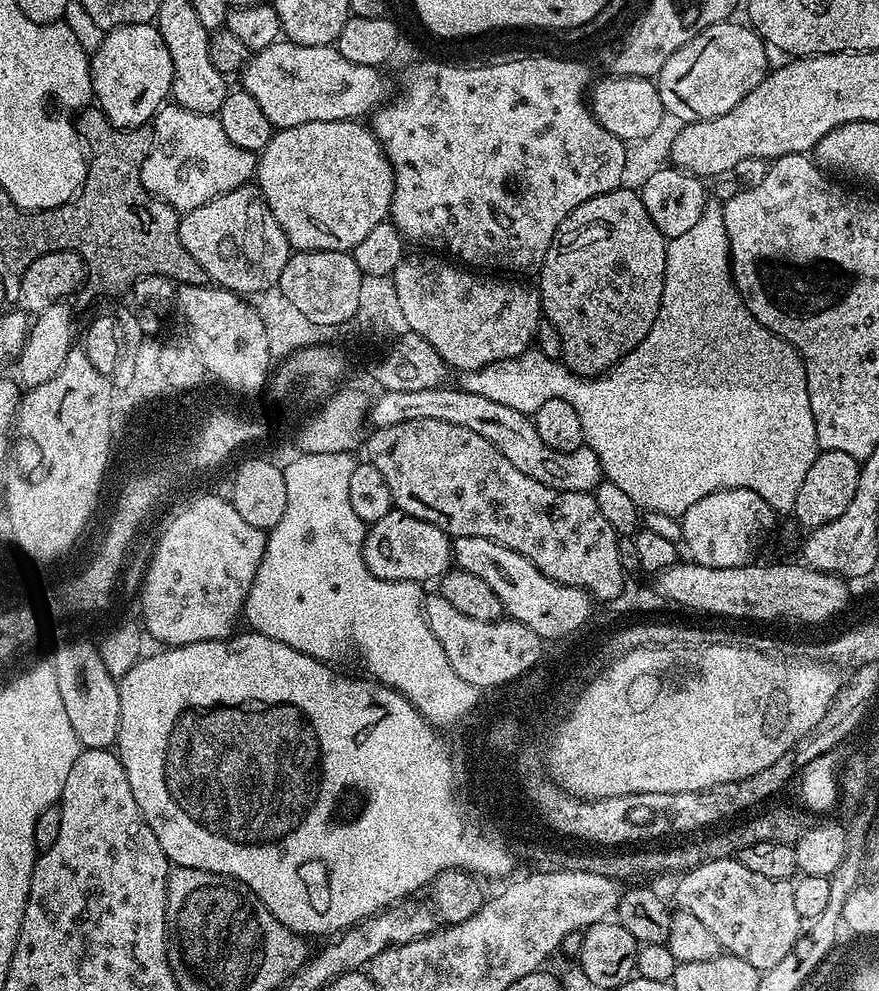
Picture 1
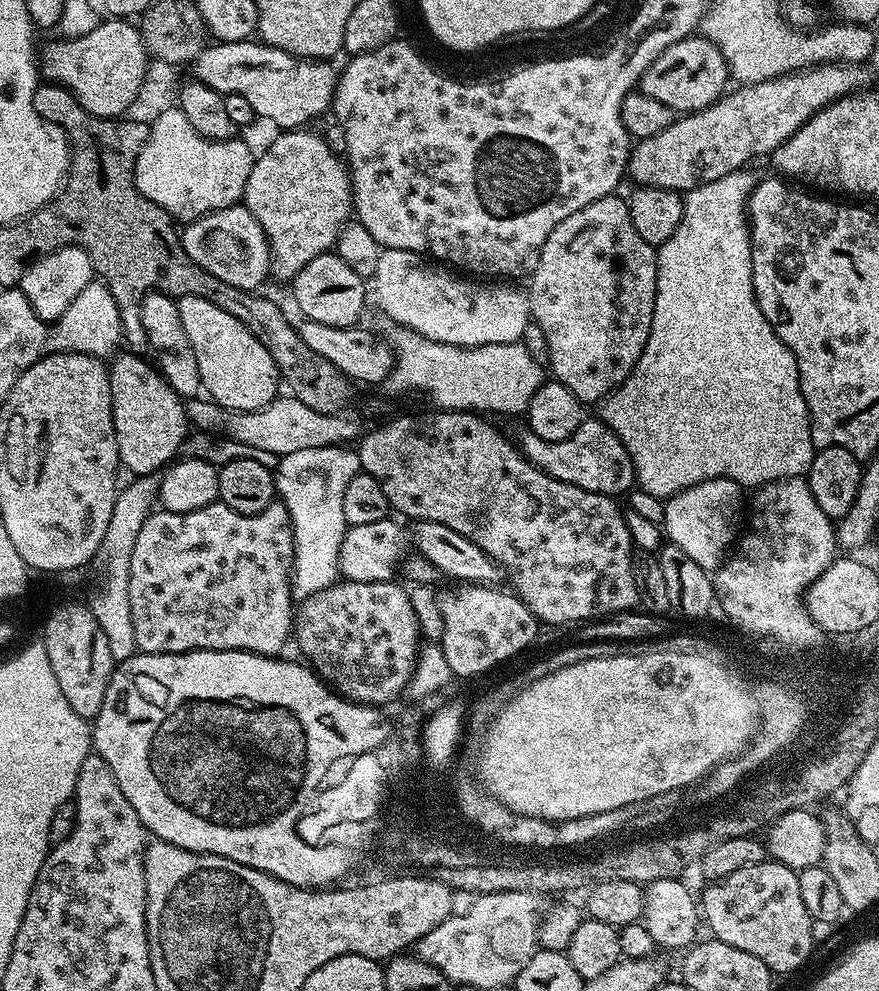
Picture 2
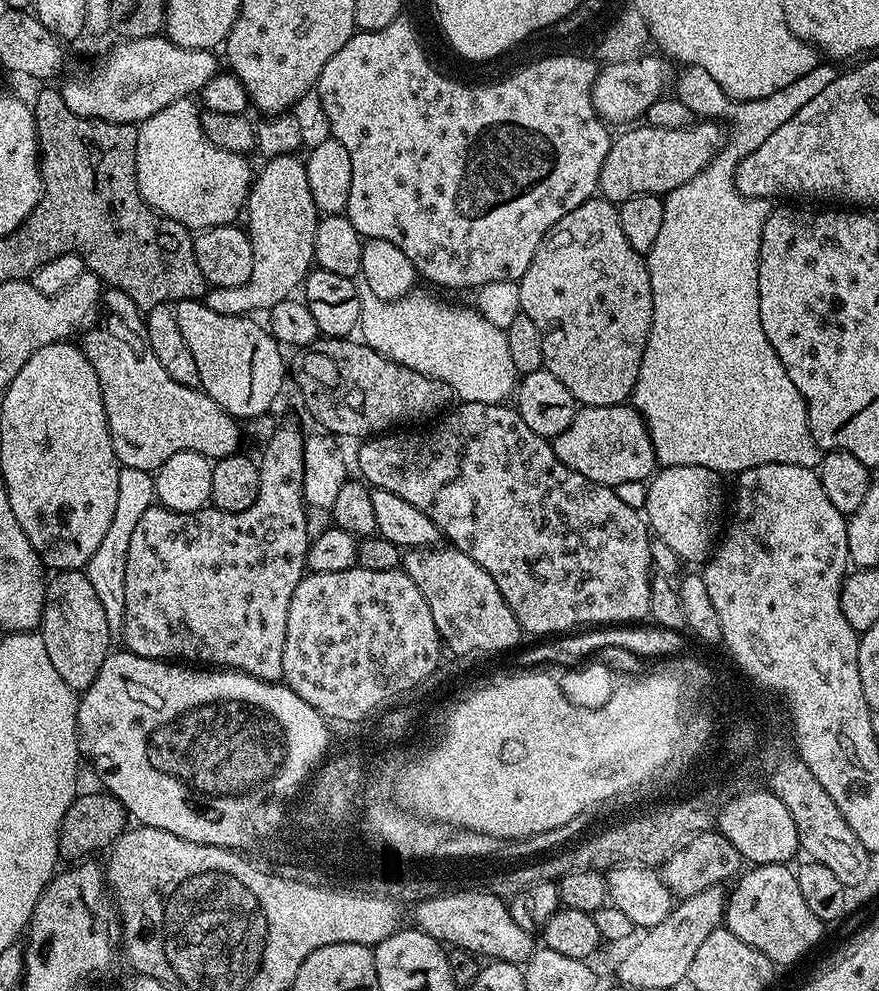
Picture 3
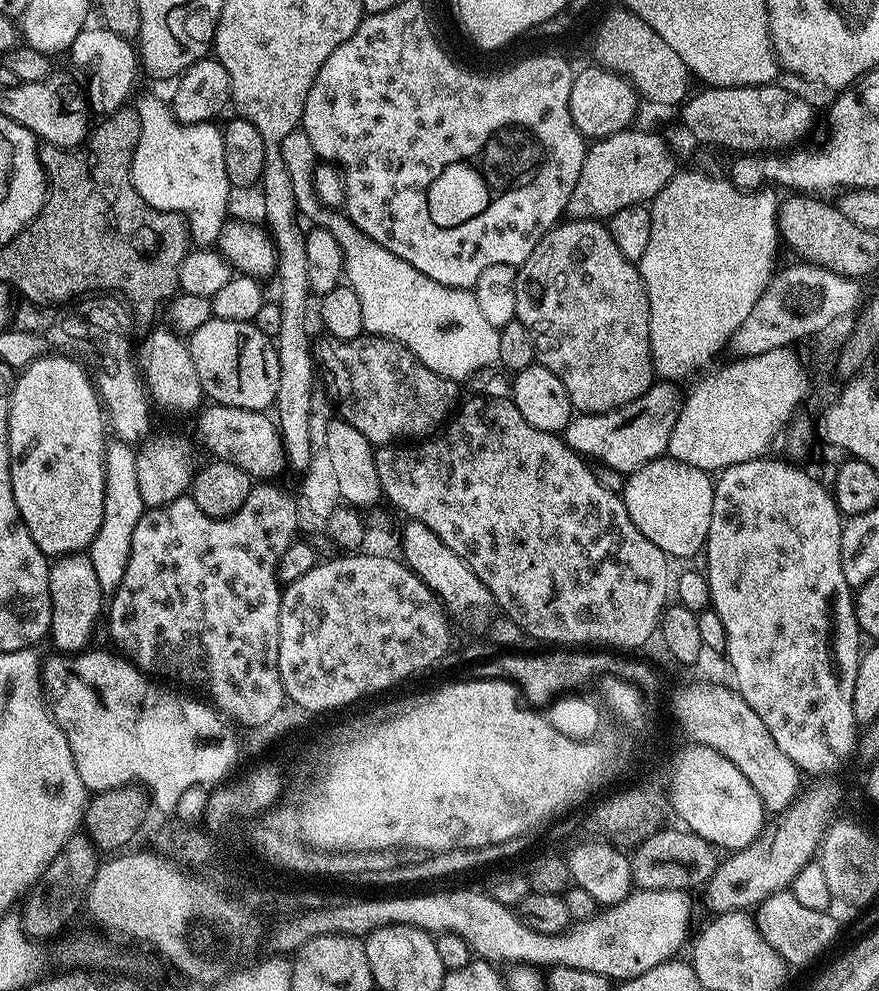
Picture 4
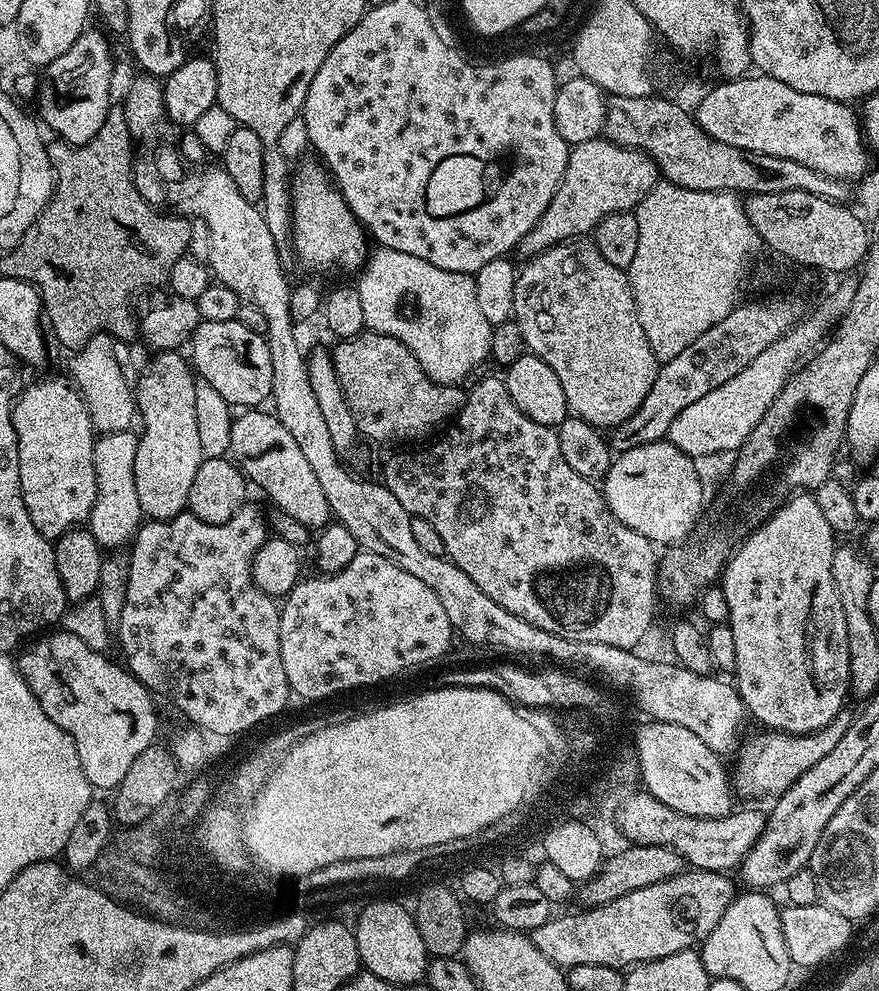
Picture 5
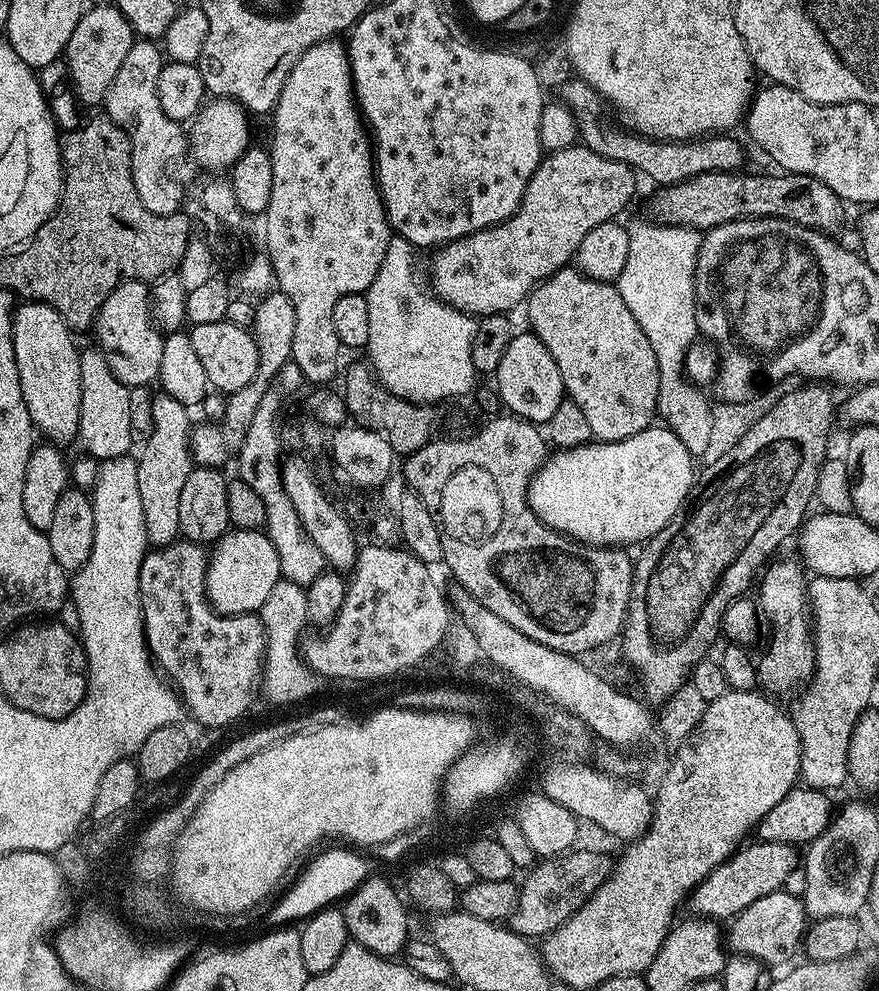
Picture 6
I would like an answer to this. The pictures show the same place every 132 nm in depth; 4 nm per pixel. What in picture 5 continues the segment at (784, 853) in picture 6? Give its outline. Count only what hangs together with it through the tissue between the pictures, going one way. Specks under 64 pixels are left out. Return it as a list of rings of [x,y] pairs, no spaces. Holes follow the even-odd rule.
[[[685,870],[597,908],[579,910],[569,916],[553,915],[530,935],[534,946],[565,970],[591,964],[624,970],[687,948],[695,949],[718,926],[718,918],[722,918],[726,906],[737,895],[732,878],[723,872]]]

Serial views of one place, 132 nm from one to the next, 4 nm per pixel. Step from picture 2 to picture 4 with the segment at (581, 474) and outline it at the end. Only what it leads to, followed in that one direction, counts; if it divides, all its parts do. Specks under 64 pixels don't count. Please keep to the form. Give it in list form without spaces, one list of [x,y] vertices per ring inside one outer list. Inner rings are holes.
[[[656,382],[634,402],[626,402],[609,412],[585,412],[573,415],[572,420],[564,427],[564,441],[579,456],[595,462],[615,472],[631,474],[651,460],[661,459],[667,453],[670,434],[676,425],[680,413],[681,397],[671,383]]]

